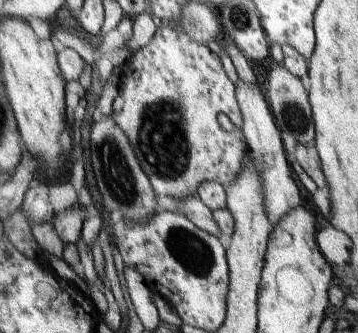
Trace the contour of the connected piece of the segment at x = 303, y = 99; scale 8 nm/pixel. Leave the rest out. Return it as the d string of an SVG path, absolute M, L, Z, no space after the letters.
M273 63L267 81L263 85L267 101L269 101L276 126L280 133L289 133L299 144L313 145L314 143L314 119L312 116L312 107L308 98L306 87L295 77L283 63Z

